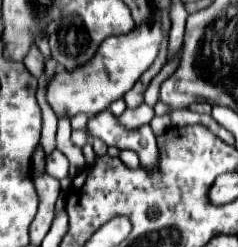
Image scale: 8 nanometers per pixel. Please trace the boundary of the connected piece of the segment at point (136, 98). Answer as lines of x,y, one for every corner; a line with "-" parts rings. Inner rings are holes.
166,49
160,51
160,59
156,59
156,63
152,63
152,67
148,67
148,71
144,71
142,77
136,81
136,85
124,95
124,101
126,101
128,109
136,109
138,105
142,105
142,97
144,97
144,91
146,91
150,79
160,71
160,67
164,63
166,63

